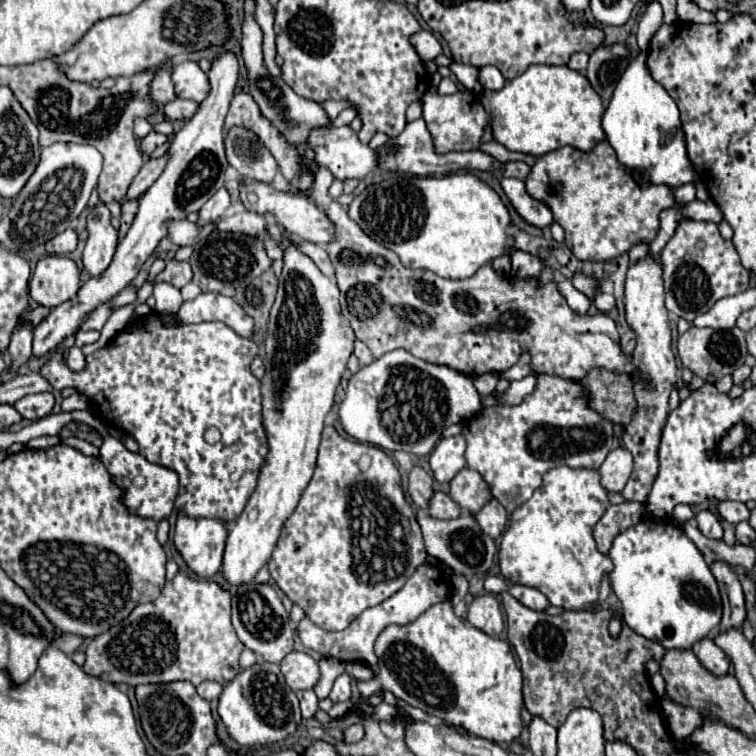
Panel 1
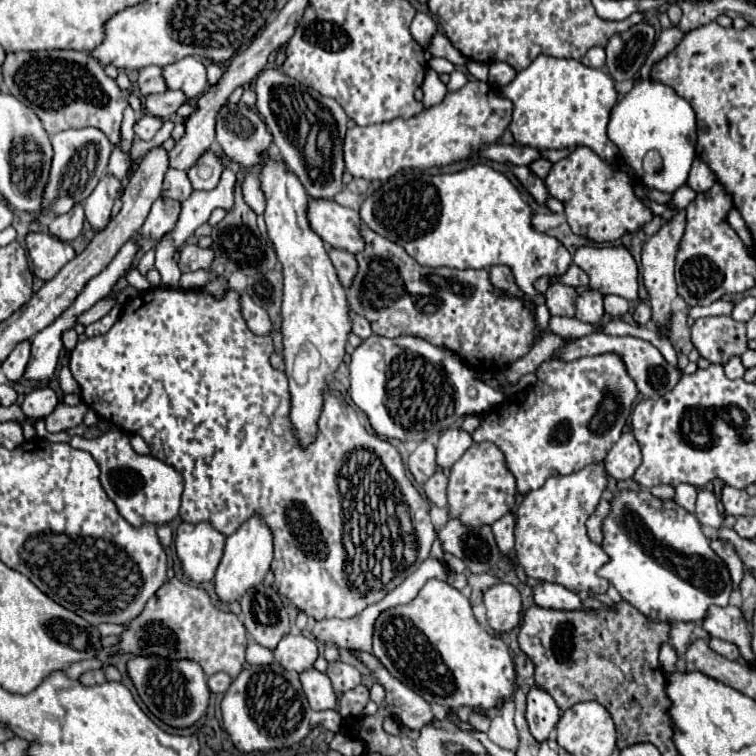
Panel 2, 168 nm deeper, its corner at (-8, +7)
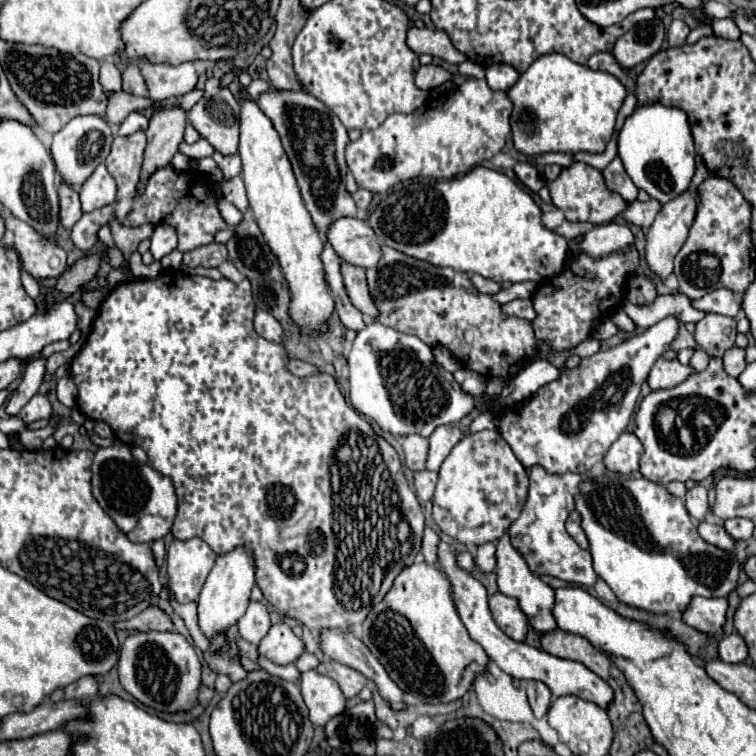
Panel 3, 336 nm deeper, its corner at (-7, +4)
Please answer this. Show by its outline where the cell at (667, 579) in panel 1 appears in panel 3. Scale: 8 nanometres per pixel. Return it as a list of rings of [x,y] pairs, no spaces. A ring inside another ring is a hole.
[[[607,472],[607,474],[603,474],[599,480],[583,480],[583,484],[581,484],[581,496],[577,498],[577,510],[579,510],[581,518],[583,518],[581,526],[585,528],[585,534],[587,534],[589,544],[591,544],[591,546],[589,546],[589,552],[591,552],[591,556],[593,556],[593,568],[595,568],[597,576],[603,578],[603,580],[609,584],[609,588],[615,592],[615,596],[617,596],[621,602],[629,604],[629,606],[635,606],[635,608],[647,610],[647,612],[655,612],[655,614],[685,612],[687,606],[691,604],[693,596],[727,598],[729,592],[733,592],[733,590],[737,588],[739,562],[735,560],[735,556],[731,556],[731,554],[727,554],[727,552],[723,552],[723,550],[707,544],[707,542],[699,536],[697,526],[691,522],[691,516],[689,516],[683,500],[671,496],[671,494],[665,490],[665,486],[661,486],[661,484],[653,484],[653,482],[645,480],[643,476],[641,476],[641,478],[623,478],[623,476],[617,476],[615,472]]]

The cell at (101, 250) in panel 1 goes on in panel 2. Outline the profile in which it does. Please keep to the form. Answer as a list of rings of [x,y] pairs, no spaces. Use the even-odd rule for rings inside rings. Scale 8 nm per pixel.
[[[104,175],[102,181],[96,185],[96,189],[90,193],[90,197],[84,201],[86,219],[90,221],[94,231],[100,231],[108,225],[118,189],[120,189],[120,179],[112,175]]]

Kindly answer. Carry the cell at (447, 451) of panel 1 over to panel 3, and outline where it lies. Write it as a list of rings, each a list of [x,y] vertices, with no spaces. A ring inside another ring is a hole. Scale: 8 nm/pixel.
[[[441,426],[435,428],[435,432],[429,436],[429,458],[427,458],[427,468],[433,472],[439,472],[443,460],[451,454],[451,450],[455,448],[455,444],[463,438],[463,432],[453,426]]]

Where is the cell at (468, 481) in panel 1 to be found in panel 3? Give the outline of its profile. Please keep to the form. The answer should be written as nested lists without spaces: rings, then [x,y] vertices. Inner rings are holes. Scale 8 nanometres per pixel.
[[[497,430],[465,434],[441,464],[433,496],[433,518],[445,534],[461,544],[495,542],[521,512],[527,488],[527,470]]]

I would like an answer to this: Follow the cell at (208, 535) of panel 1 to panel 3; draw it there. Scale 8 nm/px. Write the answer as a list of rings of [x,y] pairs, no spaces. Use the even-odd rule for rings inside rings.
[[[201,538],[173,540],[167,550],[167,584],[181,604],[195,602],[217,554]]]

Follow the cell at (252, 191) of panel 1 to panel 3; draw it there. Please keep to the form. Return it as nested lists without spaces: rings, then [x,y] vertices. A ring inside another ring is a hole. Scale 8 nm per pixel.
[[[337,218],[329,224],[327,240],[335,254],[355,266],[371,268],[381,258],[381,246],[375,232],[361,218]]]

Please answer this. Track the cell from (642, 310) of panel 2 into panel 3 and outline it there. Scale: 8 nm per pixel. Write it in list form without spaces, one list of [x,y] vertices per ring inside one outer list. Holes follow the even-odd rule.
[[[635,276],[629,284],[627,284],[627,298],[633,302],[633,304],[639,304],[639,306],[649,306],[655,298],[657,298],[657,290],[655,286],[643,278],[643,276]]]

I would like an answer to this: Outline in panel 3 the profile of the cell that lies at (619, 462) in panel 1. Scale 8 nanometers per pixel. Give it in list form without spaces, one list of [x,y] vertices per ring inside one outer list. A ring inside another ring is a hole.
[[[623,432],[613,446],[609,448],[609,452],[605,454],[605,468],[611,472],[619,472],[619,474],[631,474],[635,470],[639,470],[639,458],[641,458],[641,442],[637,440],[637,436],[633,436],[633,432]]]

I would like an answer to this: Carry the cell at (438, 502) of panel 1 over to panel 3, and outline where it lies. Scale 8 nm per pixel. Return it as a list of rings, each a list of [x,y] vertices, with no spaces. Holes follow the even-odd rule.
[[[423,470],[423,472],[415,472],[413,474],[413,488],[415,488],[417,498],[421,502],[431,502],[433,500],[437,476],[439,474],[437,472],[431,472],[431,470]]]

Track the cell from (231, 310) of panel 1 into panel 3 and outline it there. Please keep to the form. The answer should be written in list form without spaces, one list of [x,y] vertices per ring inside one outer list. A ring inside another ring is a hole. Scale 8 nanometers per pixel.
[[[265,310],[255,312],[255,330],[269,342],[281,342],[281,324]]]

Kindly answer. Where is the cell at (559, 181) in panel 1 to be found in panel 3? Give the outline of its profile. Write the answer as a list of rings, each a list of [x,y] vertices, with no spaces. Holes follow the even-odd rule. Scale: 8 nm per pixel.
[[[573,162],[571,166],[563,168],[555,180],[547,182],[547,188],[551,192],[553,204],[565,212],[569,222],[591,222],[595,226],[609,224],[627,208],[625,200],[607,188],[603,174],[585,162]]]

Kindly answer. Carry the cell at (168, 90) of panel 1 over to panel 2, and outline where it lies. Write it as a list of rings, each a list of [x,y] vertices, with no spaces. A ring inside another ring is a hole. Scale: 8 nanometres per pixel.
[[[154,65],[140,69],[138,71],[138,87],[140,87],[142,95],[166,91],[166,83],[162,79],[162,69],[154,67]]]

